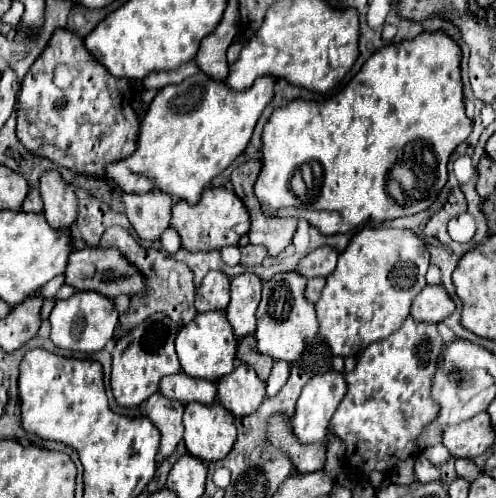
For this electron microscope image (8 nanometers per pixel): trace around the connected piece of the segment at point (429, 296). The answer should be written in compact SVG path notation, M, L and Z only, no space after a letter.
M426 285L414 299L410 315L416 321L424 323L440 323L454 313L456 305L446 293L444 285Z

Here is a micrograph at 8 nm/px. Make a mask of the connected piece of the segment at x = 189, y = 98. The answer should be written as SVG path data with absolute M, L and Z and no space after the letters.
M198 71L196 75L184 79L178 85L168 85L160 89L142 121L136 153L130 159L118 161L116 165L108 165L106 179L110 179L126 193L146 193L158 187L164 193L176 195L178 199L186 199L190 203L200 201L200 193L204 191L204 187L246 149L258 117L274 97L274 83L274 77L258 77L250 89L236 93L234 89L228 89L224 81L216 81L206 73Z

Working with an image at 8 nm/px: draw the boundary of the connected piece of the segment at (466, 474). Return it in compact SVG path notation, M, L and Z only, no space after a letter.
M456 459L456 473L458 477L464 477L466 481L474 481L480 475L480 469L472 459Z

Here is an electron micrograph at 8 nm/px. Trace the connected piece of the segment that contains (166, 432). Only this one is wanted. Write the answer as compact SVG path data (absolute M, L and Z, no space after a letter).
M154 393L144 405L144 413L162 433L160 457L168 457L176 449L184 433L184 425L182 425L184 405L180 405L180 401L176 399L164 397L162 393Z

